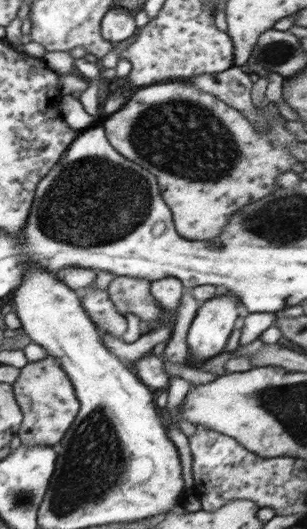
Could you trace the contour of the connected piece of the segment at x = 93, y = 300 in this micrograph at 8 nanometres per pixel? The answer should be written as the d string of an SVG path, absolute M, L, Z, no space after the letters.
M91 287L82 292L83 309L89 314L90 320L99 331L116 338L125 332L125 319L115 309L108 297L108 293Z

